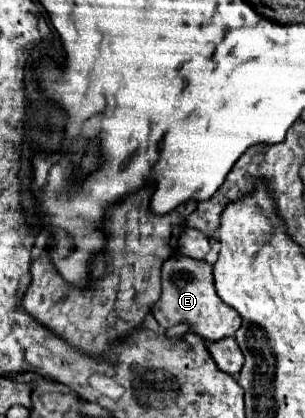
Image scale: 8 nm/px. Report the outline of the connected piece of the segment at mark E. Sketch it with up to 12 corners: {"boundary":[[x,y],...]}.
{"boundary":[[171,255],[151,313],[189,323],[211,341],[233,337],[241,315],[215,293],[207,261]]}

